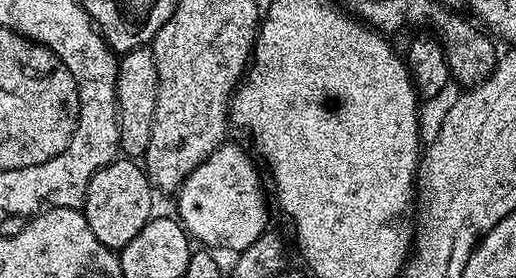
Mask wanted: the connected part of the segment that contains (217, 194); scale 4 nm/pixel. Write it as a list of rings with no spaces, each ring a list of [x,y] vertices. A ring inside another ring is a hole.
[[[225,142],[220,145],[220,147],[216,148],[214,150],[214,154],[210,154],[208,157],[205,158],[201,162],[199,166],[197,166],[196,169],[194,169],[193,172],[185,179],[182,183],[180,183],[180,187],[178,191],[175,193],[176,196],[176,212],[175,215],[178,217],[181,224],[184,226],[185,232],[188,233],[189,237],[193,241],[201,240],[203,247],[208,250],[216,250],[216,247],[220,248],[229,248],[230,251],[232,251],[232,254],[238,254],[242,250],[246,250],[246,246],[250,246],[250,242],[258,242],[258,238],[264,231],[269,227],[268,224],[268,204],[270,208],[270,200],[269,197],[266,195],[266,188],[264,185],[264,188],[262,185],[260,185],[260,172],[258,169],[256,169],[257,161],[253,159],[253,157],[250,155],[249,149],[247,147],[239,148],[236,144],[231,144],[231,142]]]

